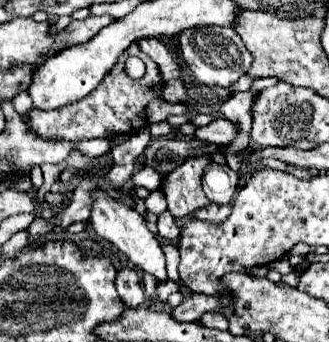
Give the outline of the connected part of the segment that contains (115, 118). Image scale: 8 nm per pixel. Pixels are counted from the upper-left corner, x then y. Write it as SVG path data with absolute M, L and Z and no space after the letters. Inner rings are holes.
M131 44L125 54L119 56L117 64L111 68L111 72L103 78L103 82L87 94L83 100L55 108L55 110L31 110L31 130L41 138L61 138L69 142L81 142L87 138L105 138L105 132L137 132L137 128L143 128L147 124L145 108L147 104L161 94L161 76L157 66L139 50L137 44ZM129 56L137 56L145 62L145 76L139 80L133 80L125 72L125 60Z

